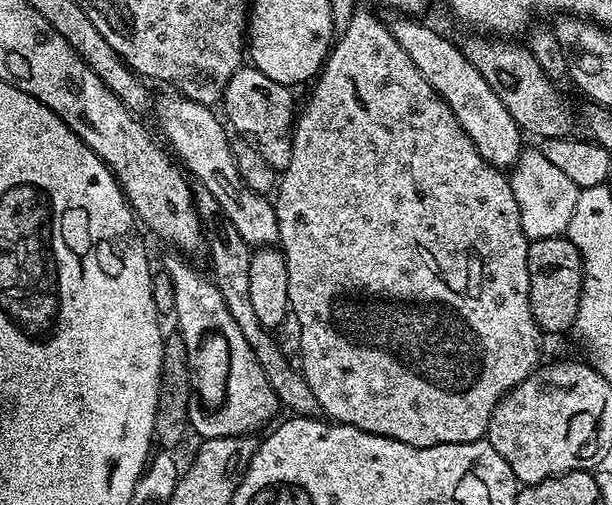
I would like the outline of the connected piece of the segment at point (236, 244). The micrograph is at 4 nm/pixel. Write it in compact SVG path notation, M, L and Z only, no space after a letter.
M197 187L194 195L196 209L204 230L203 247L206 252L208 248L208 264L212 267L210 279L216 285L218 294L222 294L222 302L226 302L226 310L230 310L234 322L238 322L238 330L242 330L246 342L250 342L258 366L262 366L262 374L266 374L270 386L274 386L274 394L280 399L285 409L289 408L289 413L297 416L319 417L320 403L318 398L314 398L303 372L299 367L294 366L290 357L278 348L275 335L264 328L262 322L258 322L258 314L254 311L254 305L250 299L250 258L253 249L242 238L242 234L234 230L234 222L226 218L222 206L218 206L218 201L215 200L214 194L210 194L210 190Z

